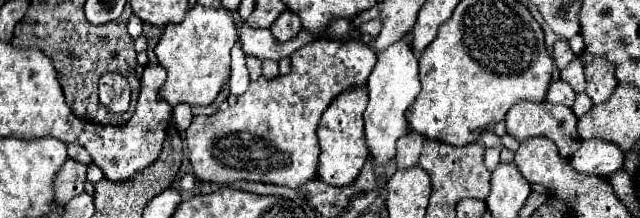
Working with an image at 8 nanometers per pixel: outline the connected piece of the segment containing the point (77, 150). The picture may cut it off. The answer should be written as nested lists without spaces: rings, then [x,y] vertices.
[[[67,144],[67,152],[69,152],[69,158],[81,162],[81,164],[91,164],[91,156],[87,154],[87,150],[79,144]]]

